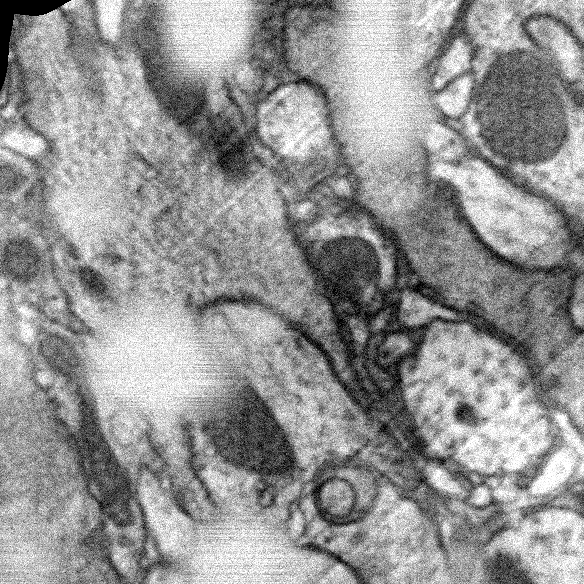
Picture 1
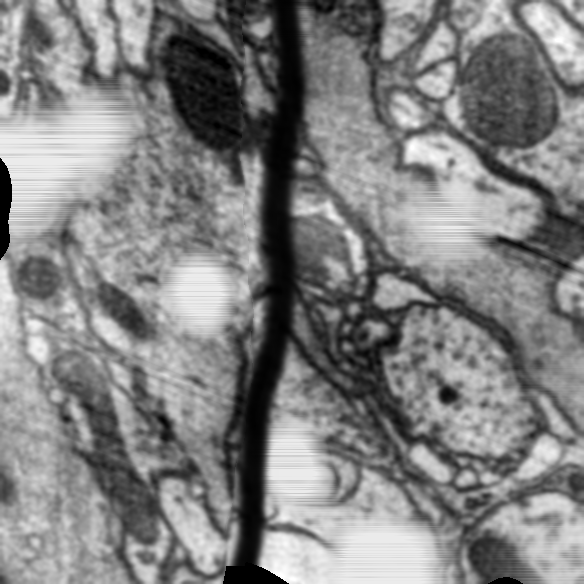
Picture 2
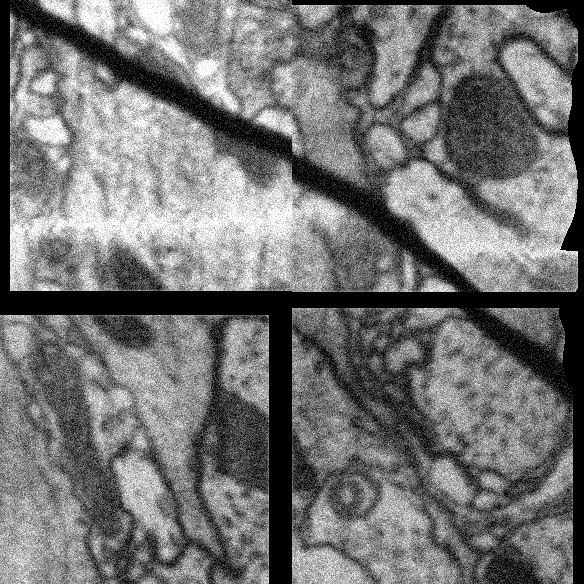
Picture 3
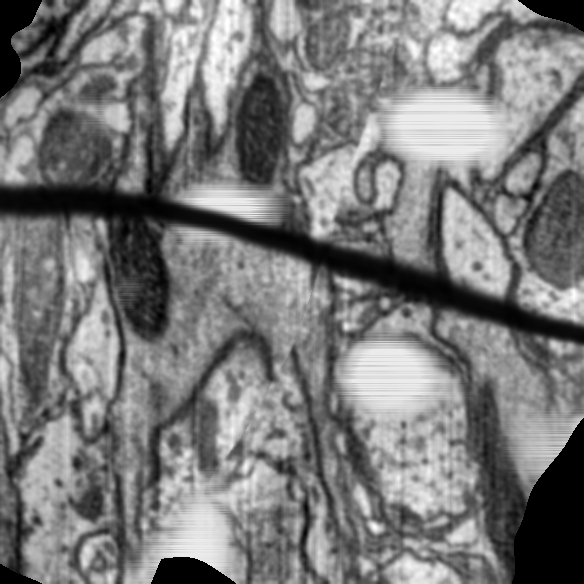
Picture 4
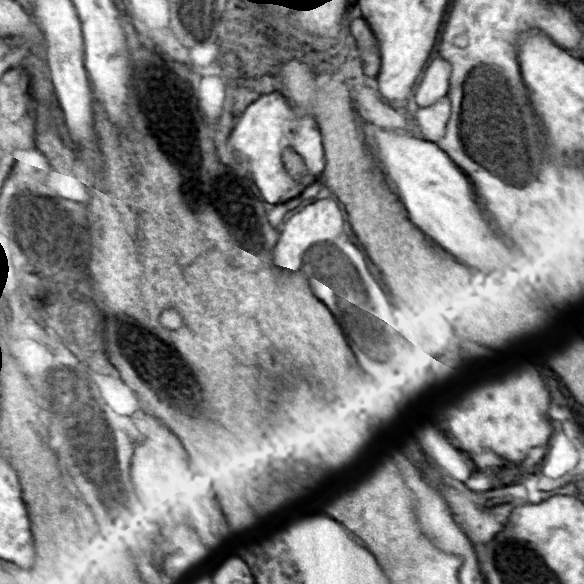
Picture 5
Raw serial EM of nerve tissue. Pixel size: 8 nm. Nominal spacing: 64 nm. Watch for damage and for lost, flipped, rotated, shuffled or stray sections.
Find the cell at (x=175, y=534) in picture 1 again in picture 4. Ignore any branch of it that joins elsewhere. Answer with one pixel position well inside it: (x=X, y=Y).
(x=93, y=358)

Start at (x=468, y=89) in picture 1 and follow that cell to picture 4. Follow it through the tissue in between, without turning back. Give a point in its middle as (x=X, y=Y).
(x=506, y=212)

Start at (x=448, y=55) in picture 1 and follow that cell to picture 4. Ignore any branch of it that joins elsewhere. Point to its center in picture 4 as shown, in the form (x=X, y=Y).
(x=522, y=178)

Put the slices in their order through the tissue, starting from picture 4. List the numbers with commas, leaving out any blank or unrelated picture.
4, 5, 3, 2, 1

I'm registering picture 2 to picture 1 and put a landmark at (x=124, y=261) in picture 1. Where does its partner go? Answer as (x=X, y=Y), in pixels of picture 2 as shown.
(x=150, y=279)

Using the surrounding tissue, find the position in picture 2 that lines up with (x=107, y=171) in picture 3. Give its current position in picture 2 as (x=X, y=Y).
(x=121, y=210)

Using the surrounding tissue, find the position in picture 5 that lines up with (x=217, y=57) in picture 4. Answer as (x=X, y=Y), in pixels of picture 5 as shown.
(x=104, y=81)

